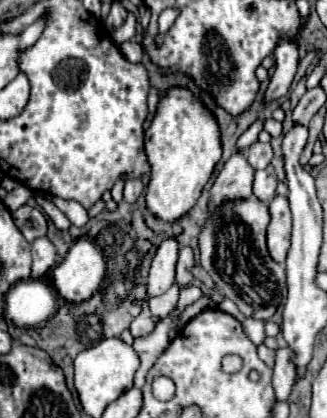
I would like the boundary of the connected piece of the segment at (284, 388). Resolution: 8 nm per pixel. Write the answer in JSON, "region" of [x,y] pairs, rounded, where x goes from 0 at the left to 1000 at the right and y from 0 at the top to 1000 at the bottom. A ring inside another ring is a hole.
{"region":[[[887,833],[844,837],[844,871],[832,904],[844,957],[881,957],[881,947],[899,933],[899,871],[887,871],[887,861],[899,861],[899,842],[887,842]]]}

